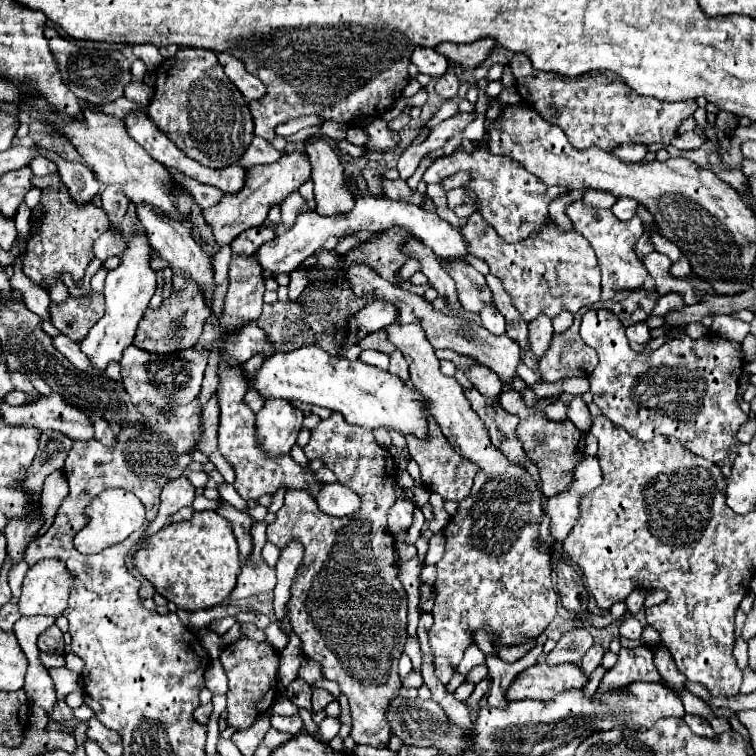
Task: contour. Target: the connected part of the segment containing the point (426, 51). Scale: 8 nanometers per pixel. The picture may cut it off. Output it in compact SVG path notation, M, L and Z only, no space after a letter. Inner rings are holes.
M417 47L411 55L411 61L417 65L417 69L421 73L427 73L431 77L441 77L449 69L447 57L443 57L441 53L437 53L435 49L429 49L429 47Z

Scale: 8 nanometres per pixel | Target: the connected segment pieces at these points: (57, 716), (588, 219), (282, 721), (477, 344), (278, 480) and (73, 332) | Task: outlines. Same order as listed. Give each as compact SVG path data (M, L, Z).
M57 701L55 711L51 713L51 721L63 723L65 727L69 727L69 731L73 731L73 729L75 729L75 725L77 725L77 719L73 717L71 707L67 707L67 703L65 703L65 701Z
M575 201L567 205L565 213L573 221L573 229L581 233L595 249L595 255L601 267L601 287L603 287L601 299L603 301L613 299L615 293L619 291L637 291L645 283L649 273L645 265L639 261L639 257L633 253L635 241L643 235L643 223L639 217L633 217L629 221L619 221L611 213L611 209L591 209L583 205L583 201Z
M271 715L271 727L277 731L285 731L289 735L297 735L303 729L303 721L299 715L283 717L283 715Z
M351 265L351 269L347 269L343 281L347 281L347 285L355 287L363 287L363 293L369 295L369 297L375 297L375 299L381 299L381 301L389 301L395 305L397 309L397 321L395 323L419 323L429 339L429 343L439 349L439 347L447 347L447 349L453 349L457 353L463 353L463 355L471 355L475 357L481 365L493 369L501 381L507 385L513 377L515 377L515 367L521 359L521 349L517 345L517 341L509 339L507 335L493 335L489 333L485 327L477 325L477 323L471 323L459 315L443 315L439 311L435 311L431 307L431 303L427 303L423 297L419 295L413 295L401 287L395 287L391 285L387 279L383 277L375 277L375 273L371 273L371 269L367 269L365 265Z
M219 361L219 387L217 387L217 405L221 413L219 421L219 451L221 455L233 465L235 469L235 483L233 487L237 493L249 501L249 499L259 499L265 493L275 493L281 487L287 489L307 489L307 493L317 495L323 487L315 479L315 473L311 473L307 467L301 467L289 453L279 455L279 457L267 457L259 449L259 437L255 437L255 413L249 409L249 405L243 401L245 393L249 391L247 377L243 369L239 369L243 363L227 365L227 361Z
M91 291L87 297L69 297L65 303L51 303L49 307L53 325L73 341L81 343L89 329L103 317L105 301L103 295Z

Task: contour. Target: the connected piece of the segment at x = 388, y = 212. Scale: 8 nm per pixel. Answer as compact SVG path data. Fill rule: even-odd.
M365 195L365 197L357 199L353 211L349 211L345 215L323 217L323 215L313 213L313 211L301 213L297 217L295 225L285 235L277 235L267 245L261 245L253 257L267 271L273 271L273 273L291 273L313 251L321 249L327 237L343 237L343 235L353 235L357 231L385 231L385 229L391 229L391 227L405 227L405 229L409 229L439 259L447 259L451 255L465 255L467 253L463 235L459 231L455 231L447 221L439 219L437 213L427 213L419 205L409 205L409 203L403 203L403 201L393 201L393 199L387 199L387 197Z

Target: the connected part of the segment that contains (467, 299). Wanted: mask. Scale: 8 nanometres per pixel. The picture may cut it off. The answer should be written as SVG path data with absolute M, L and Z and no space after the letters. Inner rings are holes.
M459 261L459 263L447 263L447 273L453 277L459 293L459 301L465 307L465 311L481 313L487 305L493 307L491 291L485 283L485 277L475 271L471 265Z

